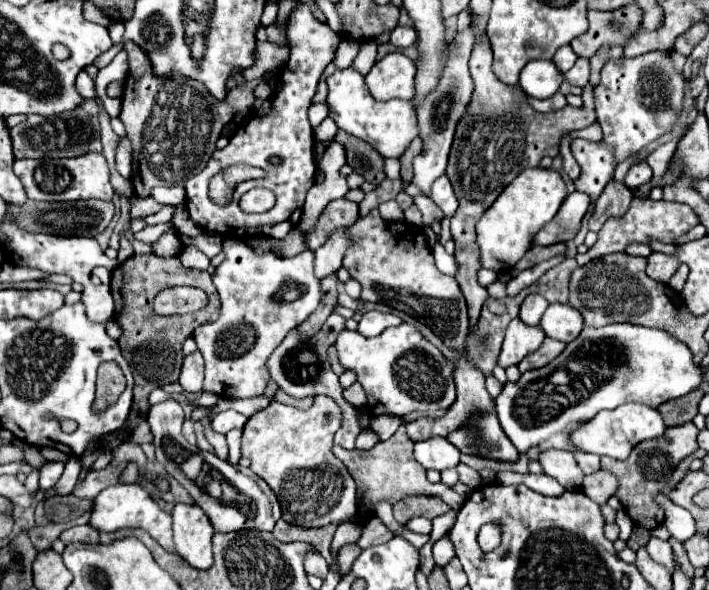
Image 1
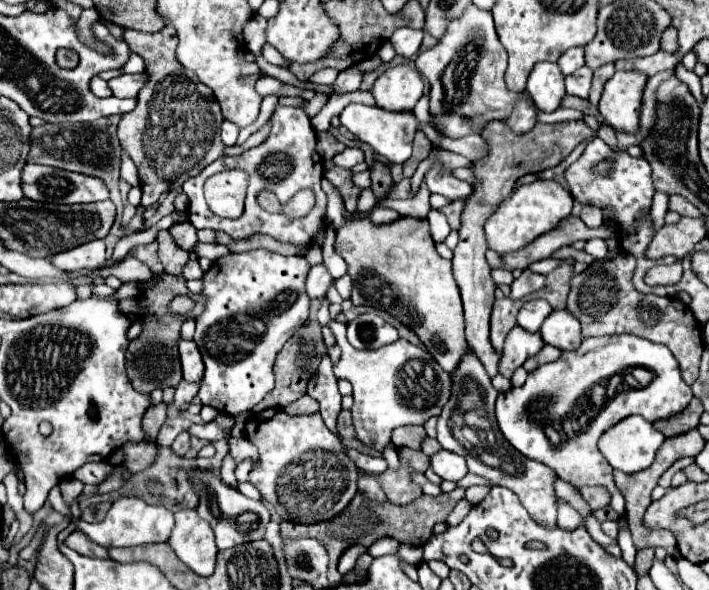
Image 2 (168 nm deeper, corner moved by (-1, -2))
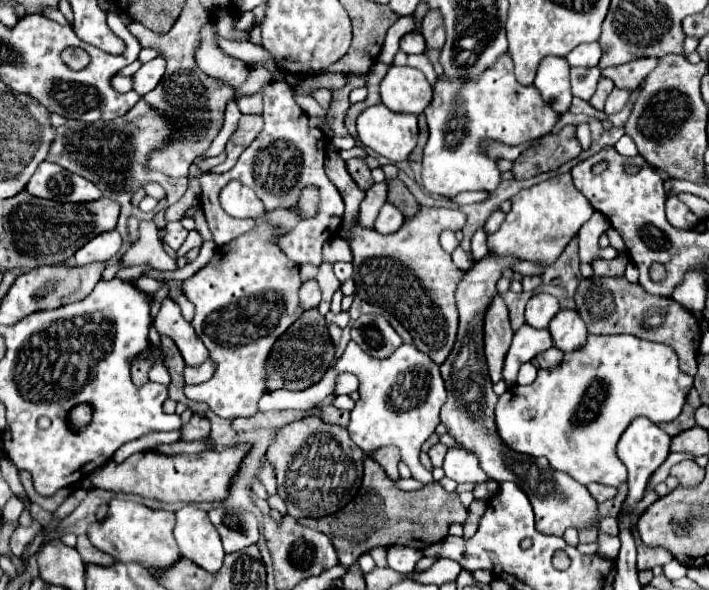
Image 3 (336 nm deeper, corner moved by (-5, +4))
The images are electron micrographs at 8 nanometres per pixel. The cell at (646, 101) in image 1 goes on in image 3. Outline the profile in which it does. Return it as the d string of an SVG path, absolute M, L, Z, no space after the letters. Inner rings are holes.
M614 88L614 90L610 92L610 96L606 98L606 108L604 108L604 112L606 112L608 116L620 112L620 110L624 108L624 104L628 102L628 98L630 98L630 92L628 92L628 90L618 90L618 88Z

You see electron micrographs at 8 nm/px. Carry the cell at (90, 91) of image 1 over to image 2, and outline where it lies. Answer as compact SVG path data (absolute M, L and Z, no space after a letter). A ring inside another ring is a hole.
M94 76L94 78L90 80L90 92L92 92L94 96L98 96L98 98L106 98L106 96L112 96L112 92L110 92L108 84L106 84L102 78L98 78L98 76Z

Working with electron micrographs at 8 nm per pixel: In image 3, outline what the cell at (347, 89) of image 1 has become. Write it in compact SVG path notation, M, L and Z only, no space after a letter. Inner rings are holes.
M384 104L366 108L356 126L362 146L390 162L406 160L418 142L418 116L392 112Z

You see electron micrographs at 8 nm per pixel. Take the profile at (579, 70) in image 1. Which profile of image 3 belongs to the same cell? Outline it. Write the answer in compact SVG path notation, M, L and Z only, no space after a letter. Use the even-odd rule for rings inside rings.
M572 68L572 94L582 100L590 100L600 80L600 68Z

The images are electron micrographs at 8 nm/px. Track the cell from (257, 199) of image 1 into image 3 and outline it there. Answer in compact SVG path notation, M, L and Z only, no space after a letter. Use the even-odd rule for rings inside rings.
M230 182L220 194L220 204L232 216L252 218L255 220L256 226L254 226L254 230L246 232L244 236L238 236L224 246L218 246L212 260L200 272L196 272L192 278L184 280L184 284L182 284L184 294L196 306L192 326L196 330L196 334L200 336L200 340L204 342L204 346L210 350L210 356L214 356L214 362L218 366L216 374L208 382L202 382L198 386L184 386L184 394L186 394L186 398L190 398L194 402L206 402L210 406L210 410L220 418L240 418L240 416L252 416L258 412L258 400L266 392L266 384L264 384L266 382L266 378L264 378L266 376L266 370L264 370L266 358L268 358L274 342L278 340L278 336L284 334L286 328L290 324L294 324L298 320L298 316L302 314L302 308L298 306L298 290L302 286L300 276L298 276L298 264L292 262L280 250L276 238L286 234L298 223L299 219L310 218L316 214L318 190L306 188L295 209L268 212L264 208L264 204L260 202L260 198L254 194L254 190L250 190L248 186L244 186L240 182Z

